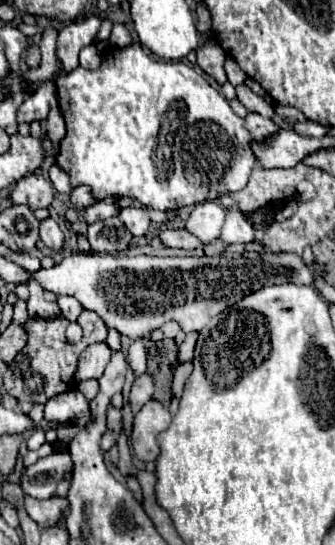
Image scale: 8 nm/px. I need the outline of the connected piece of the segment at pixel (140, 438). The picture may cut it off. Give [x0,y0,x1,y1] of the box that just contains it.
[131,400,171,462]

